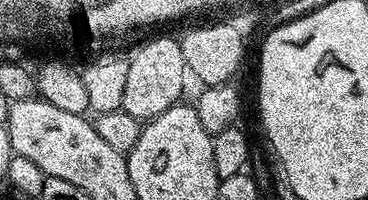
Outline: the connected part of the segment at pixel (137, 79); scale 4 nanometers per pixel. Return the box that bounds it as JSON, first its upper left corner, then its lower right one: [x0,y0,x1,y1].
[122,37,186,119]

